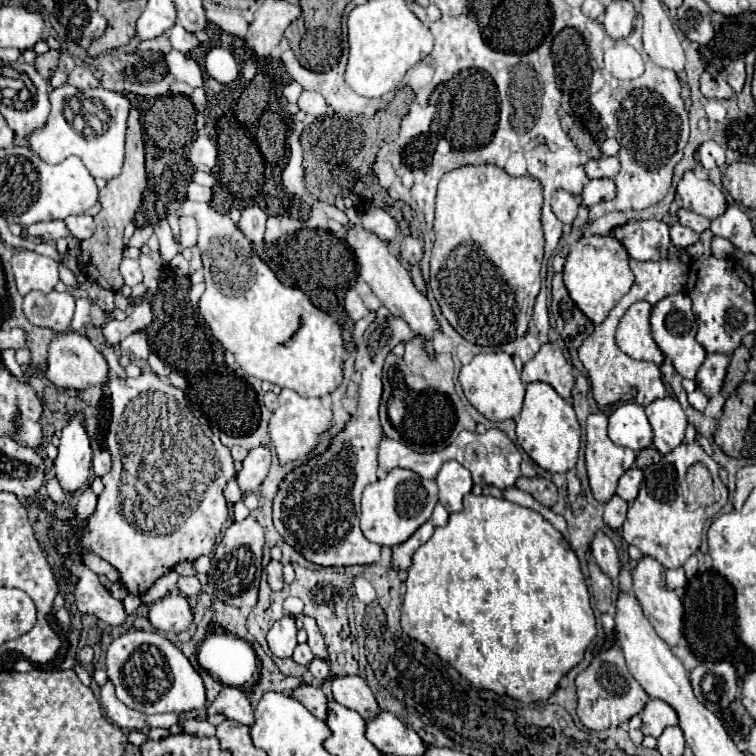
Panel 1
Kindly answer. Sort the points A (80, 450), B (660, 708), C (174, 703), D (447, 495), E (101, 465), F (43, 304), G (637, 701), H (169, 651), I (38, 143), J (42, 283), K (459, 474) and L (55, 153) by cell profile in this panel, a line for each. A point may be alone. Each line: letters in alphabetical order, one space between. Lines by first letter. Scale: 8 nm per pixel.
A
B
C H
D K
E
F
G
I L
J

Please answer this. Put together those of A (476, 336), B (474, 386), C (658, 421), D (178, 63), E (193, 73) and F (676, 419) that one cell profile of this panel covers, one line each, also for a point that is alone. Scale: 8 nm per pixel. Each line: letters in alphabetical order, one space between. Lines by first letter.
A
B
C F
D E

